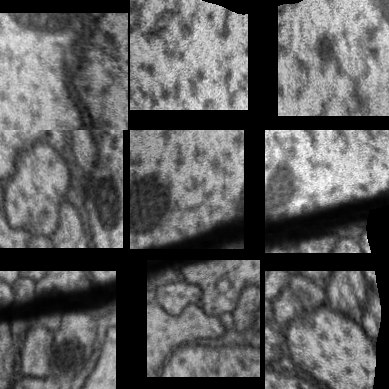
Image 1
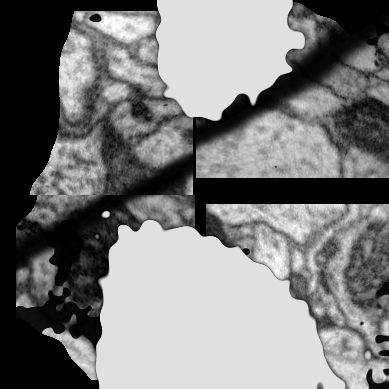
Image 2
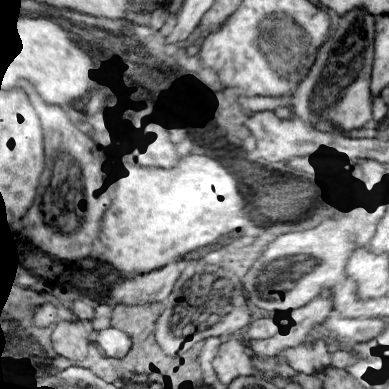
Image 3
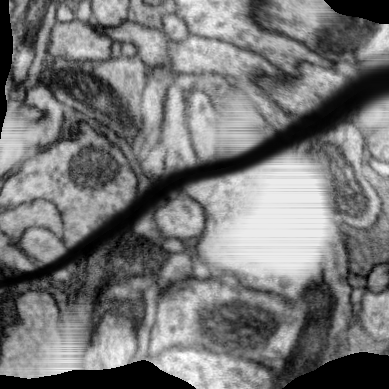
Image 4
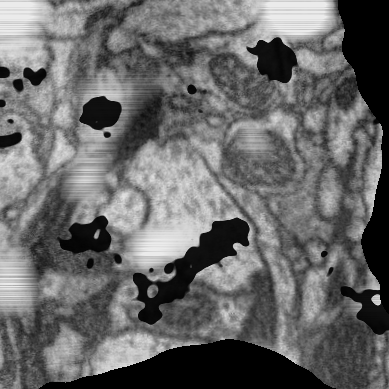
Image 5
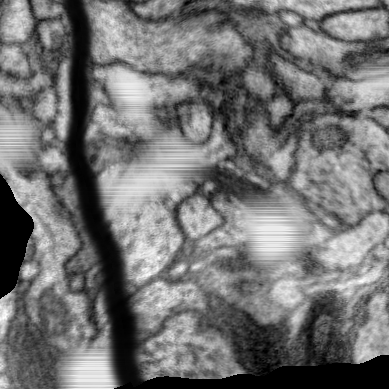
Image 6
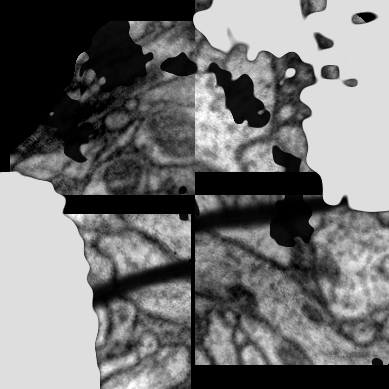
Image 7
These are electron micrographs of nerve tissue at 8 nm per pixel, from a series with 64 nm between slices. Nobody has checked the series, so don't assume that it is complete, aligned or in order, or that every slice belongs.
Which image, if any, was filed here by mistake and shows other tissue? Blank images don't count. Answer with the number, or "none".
1

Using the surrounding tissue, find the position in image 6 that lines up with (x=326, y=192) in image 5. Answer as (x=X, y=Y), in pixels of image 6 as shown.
(x=56, y=228)

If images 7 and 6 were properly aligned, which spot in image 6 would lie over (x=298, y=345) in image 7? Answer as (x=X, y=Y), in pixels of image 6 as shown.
(x=365, y=74)

